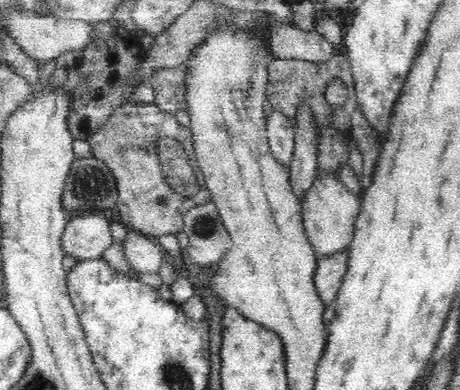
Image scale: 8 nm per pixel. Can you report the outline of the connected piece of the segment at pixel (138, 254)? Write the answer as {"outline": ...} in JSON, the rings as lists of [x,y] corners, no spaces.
{"outline":[[[129,231],[121,246],[128,266],[138,273],[157,273],[162,267],[163,250],[151,237]]]}

